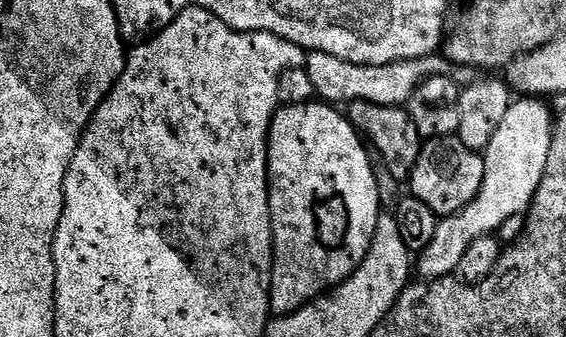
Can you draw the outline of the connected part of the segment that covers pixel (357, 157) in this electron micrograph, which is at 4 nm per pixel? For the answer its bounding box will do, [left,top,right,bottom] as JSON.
[267,101,381,316]

